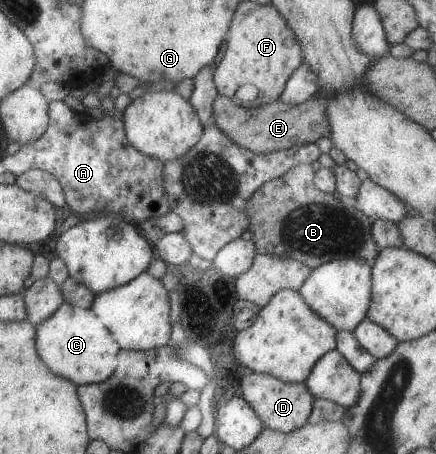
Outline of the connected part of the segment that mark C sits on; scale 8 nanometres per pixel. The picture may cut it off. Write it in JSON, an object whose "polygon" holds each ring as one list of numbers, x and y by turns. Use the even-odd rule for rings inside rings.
{"polygon":[[62,302,50,318,35,325,35,330,38,336,38,356,50,368,51,373,74,382,76,386,99,384,114,373,120,346,117,346,112,334,104,328,104,324,100,324,91,309]]}

